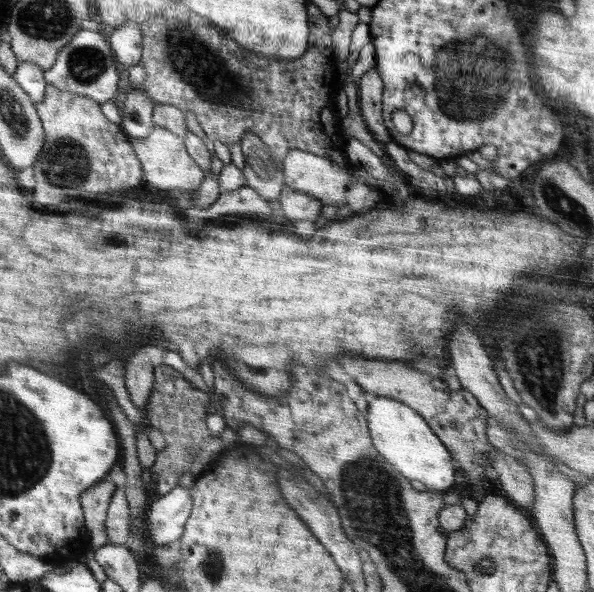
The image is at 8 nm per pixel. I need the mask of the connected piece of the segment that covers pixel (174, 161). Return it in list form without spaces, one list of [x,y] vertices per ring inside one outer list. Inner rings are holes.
[[[154,126],[144,138],[130,140],[137,161],[141,163],[142,175],[161,190],[175,192],[193,192],[204,180],[204,171],[191,159],[186,150],[183,138],[176,133]]]

